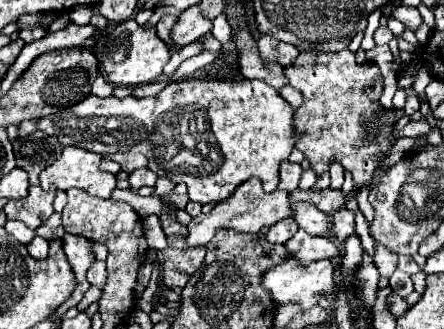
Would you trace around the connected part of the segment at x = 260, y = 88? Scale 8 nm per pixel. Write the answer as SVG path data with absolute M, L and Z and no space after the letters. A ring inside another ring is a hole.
M183 79L183 81L175 81L175 83L169 83L157 97L143 97L143 99L137 99L137 97L125 97L125 99L117 99L117 97L97 97L97 95L89 95L85 97L81 103L75 103L73 107L67 107L65 111L59 111L57 115L49 115L45 119L37 119L37 129L47 133L47 135L55 135L59 139L61 145L75 145L75 147L83 147L87 151L93 151L93 153L99 153L99 155L111 155L111 153L125 153L125 151L133 151L133 153L143 153L147 159L149 159L149 169L153 173L163 173L167 171L165 175L173 181L173 183L185 183L187 185L187 195L191 201L195 203L217 203L225 197L229 197L233 193L233 189L251 179L251 177L259 177L263 181L263 187L265 191L273 191L277 189L277 183L279 183L279 163L285 161L289 157L289 153L293 151L297 139L301 137L295 127L293 127L293 107L273 89L269 87L267 83L263 81L249 81L249 79L241 79L241 81L229 81L229 79L215 79L215 81L207 81L207 79Z

